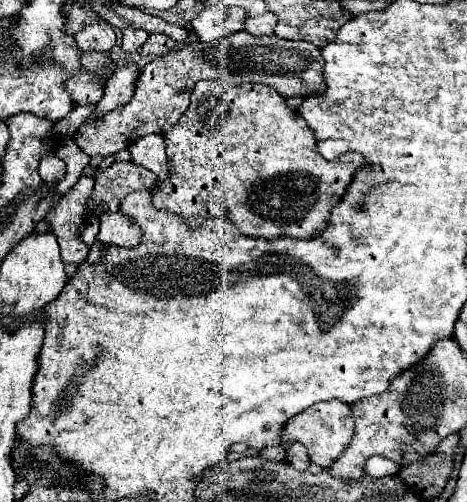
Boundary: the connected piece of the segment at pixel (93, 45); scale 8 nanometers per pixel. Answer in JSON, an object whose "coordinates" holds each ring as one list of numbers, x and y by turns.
{"coordinates":[[98,21,88,29,82,29,78,35,74,35,74,39,82,51,108,51,116,43,116,35,106,21]]}

